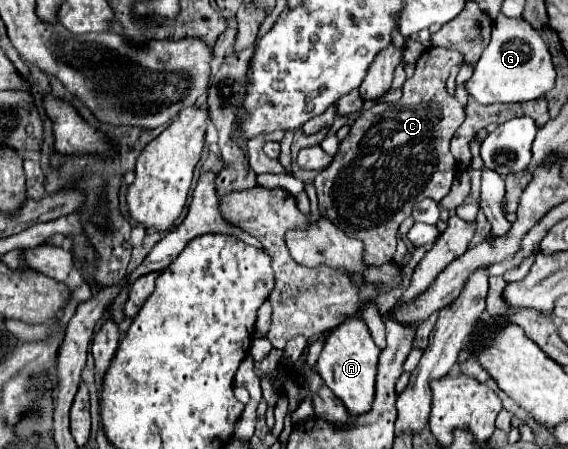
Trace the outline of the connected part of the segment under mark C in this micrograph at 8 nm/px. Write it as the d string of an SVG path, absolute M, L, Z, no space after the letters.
M429 48L425 54L421 54L415 74L403 84L401 100L395 104L375 104L363 112L353 122L349 136L339 144L339 152L333 164L315 176L319 212L329 216L329 220L345 230L345 234L365 244L365 266L383 266L385 262L391 262L397 246L397 228L407 216L411 216L413 206L423 198L441 202L453 184L457 166L449 150L449 142L465 120L465 108L457 102L457 98L447 94L445 82L451 68L459 64L463 64L461 54L447 48Z

